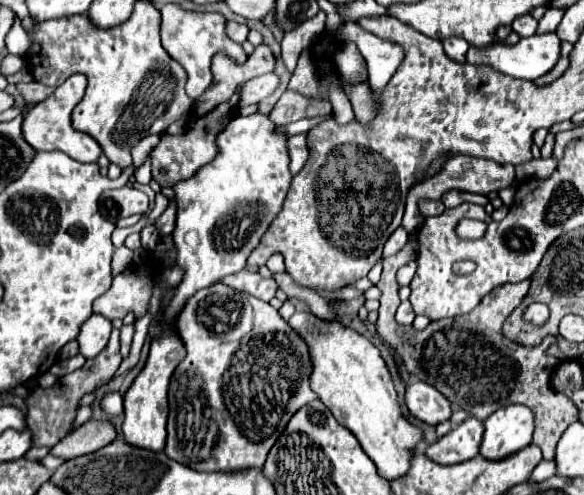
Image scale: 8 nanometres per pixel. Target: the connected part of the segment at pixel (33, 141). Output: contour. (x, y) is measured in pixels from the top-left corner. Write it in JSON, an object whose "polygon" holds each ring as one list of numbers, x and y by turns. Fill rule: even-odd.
{"polygon":[[77,73,70,76,62,85,43,102,37,102,25,116,23,116,23,136,25,142,35,150,35,152,53,152,61,150,69,154,69,158,79,160,79,162,97,162,101,156,101,150,97,148,97,142,91,136,85,136,83,132,77,132,71,126,71,112,73,108,82,100,87,87,85,75]]}

